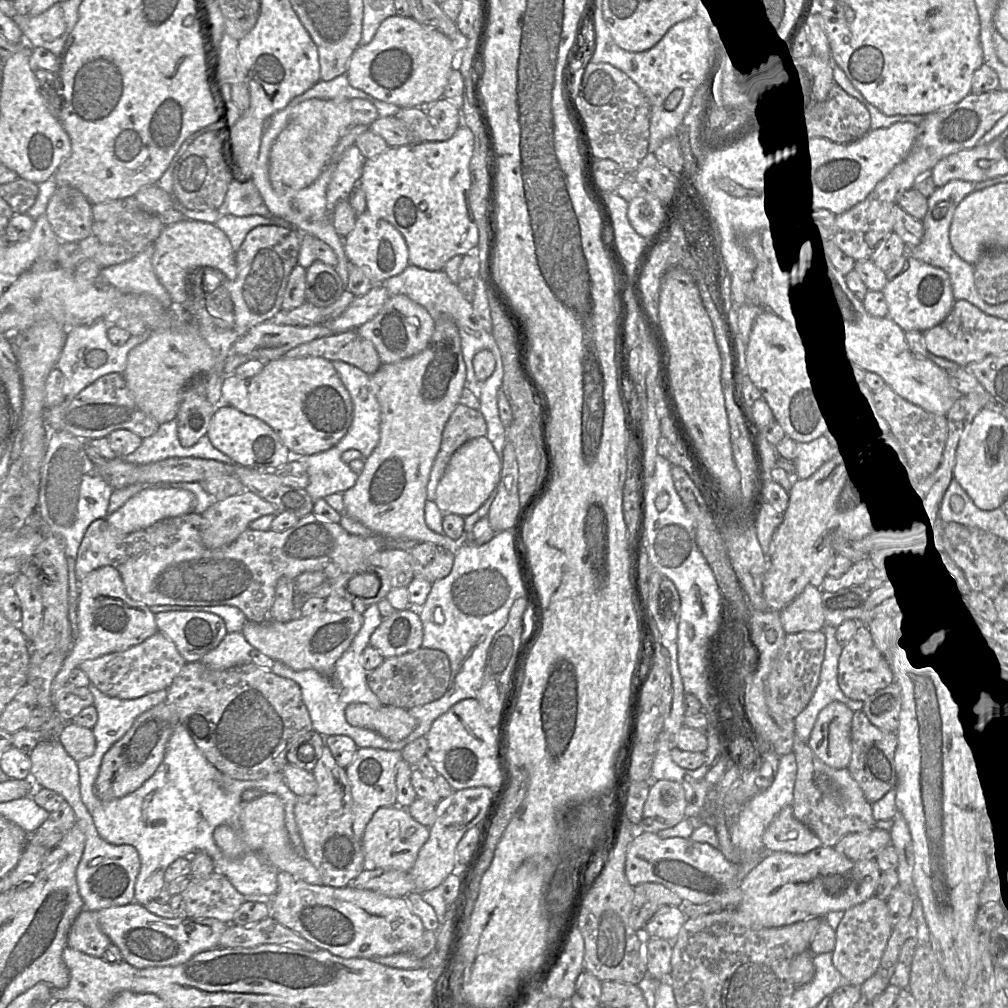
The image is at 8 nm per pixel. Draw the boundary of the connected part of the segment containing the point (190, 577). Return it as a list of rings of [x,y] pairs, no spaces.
[[[194,512],[167,518],[131,533],[120,532],[105,519],[97,519],[89,525],[79,546],[75,559],[77,578],[80,581],[100,567],[112,566],[120,573],[127,595],[148,607],[233,606],[239,608],[247,620],[263,623],[271,620],[270,611],[279,578],[285,576],[295,580],[304,572],[315,571],[323,572],[326,578],[335,578],[358,569],[372,554],[386,547],[385,539],[380,536],[362,537],[350,534],[339,523],[318,518],[314,513],[300,518],[293,527],[282,532],[248,528],[233,543],[218,549],[204,546],[202,530],[203,518]]]

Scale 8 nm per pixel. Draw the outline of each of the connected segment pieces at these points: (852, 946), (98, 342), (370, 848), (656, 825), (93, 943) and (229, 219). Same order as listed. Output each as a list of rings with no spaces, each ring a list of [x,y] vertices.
[[[876,895],[844,911],[835,930],[836,940],[832,951],[832,963],[849,984],[860,986],[876,973],[891,931],[887,902],[877,898]]]
[[[102,318],[89,325],[78,325],[68,328],[66,343],[56,367],[63,373],[66,383],[65,399],[72,399],[88,385],[109,373],[123,373],[126,368],[127,356],[131,349],[146,341],[152,331],[146,331],[137,336],[131,336],[124,345],[116,346],[107,337],[108,324]]]
[[[399,806],[380,807],[375,811],[365,828],[361,847],[368,865],[409,872],[429,835],[430,827],[414,820],[406,808]]]
[[[671,780],[651,781],[638,832],[657,833],[678,824],[684,817],[687,801],[681,784]]]
[[[83,909],[73,921],[67,936],[67,946],[84,954],[102,958],[111,944],[99,926],[98,911]]]
[[[225,215],[220,216],[215,222],[215,226],[219,228],[229,239],[234,252],[240,248],[249,231],[257,226],[263,225],[277,225],[286,228],[295,228],[291,226],[291,223],[280,217],[264,217],[260,215],[244,217]]]

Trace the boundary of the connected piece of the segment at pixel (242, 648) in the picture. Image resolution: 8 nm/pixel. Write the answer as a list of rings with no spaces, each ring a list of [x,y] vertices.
[[[241,632],[227,633],[221,643],[200,661],[210,669],[226,669],[251,663],[253,649]]]

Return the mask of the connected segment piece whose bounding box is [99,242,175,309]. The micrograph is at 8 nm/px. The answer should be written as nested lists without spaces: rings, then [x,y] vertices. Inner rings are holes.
[[[149,244],[130,260],[102,268],[99,277],[121,292],[148,294],[156,298],[165,309],[173,309],[175,306],[152,267],[153,244]]]

